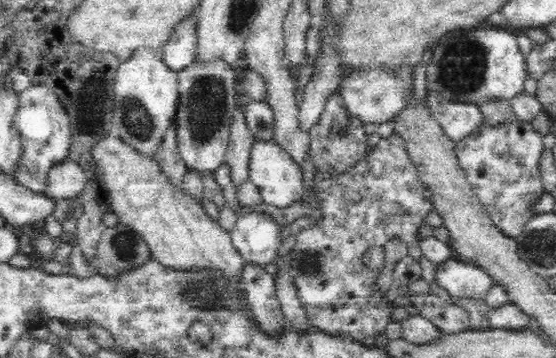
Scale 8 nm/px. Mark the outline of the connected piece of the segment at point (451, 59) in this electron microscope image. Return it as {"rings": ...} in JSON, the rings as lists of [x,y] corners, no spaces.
{"rings":[[[483,23],[476,27],[461,27],[453,32],[447,32],[434,42],[430,52],[431,57],[424,64],[423,89],[427,97],[434,97],[439,102],[481,105],[487,101],[511,100],[523,89],[526,76],[523,64],[525,59],[519,51],[516,38],[501,26],[489,27],[489,24]]]}

